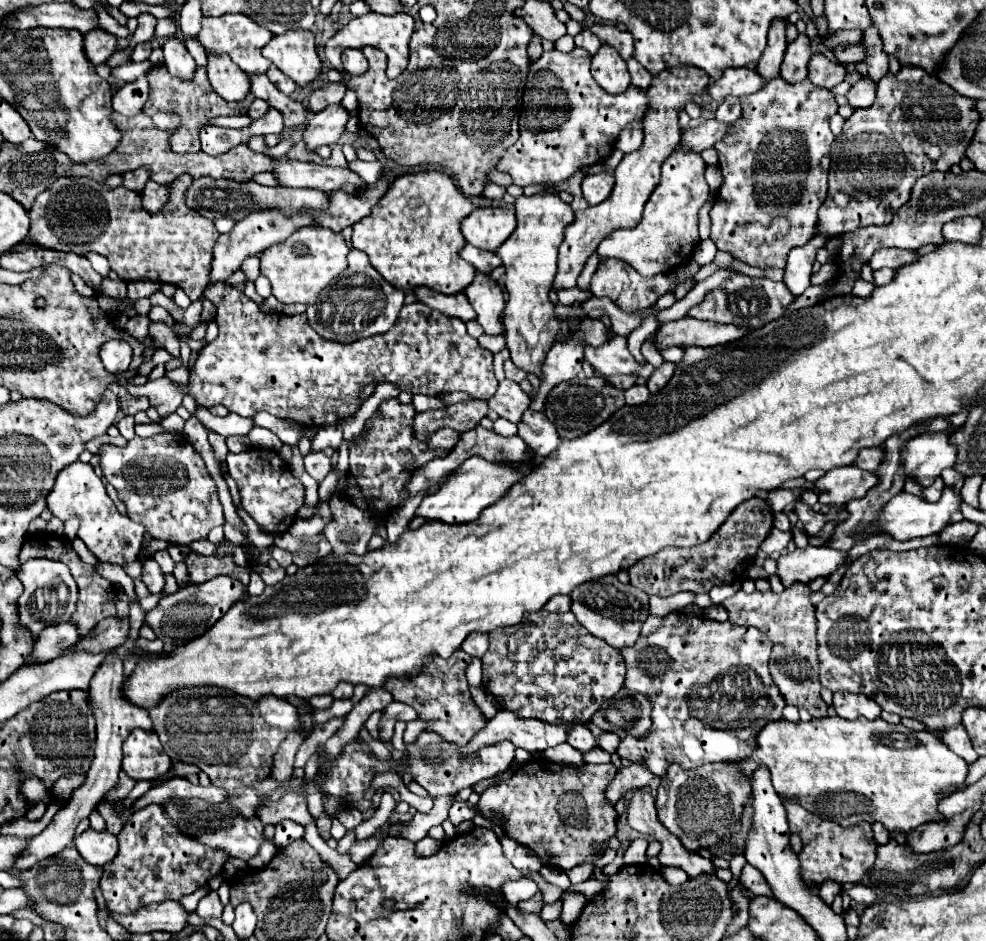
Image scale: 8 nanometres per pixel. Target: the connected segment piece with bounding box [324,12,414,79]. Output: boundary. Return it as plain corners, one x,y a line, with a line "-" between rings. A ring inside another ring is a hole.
368,12
366,16
358,16
354,20
350,20
342,30
338,30
324,46
324,56
330,64
334,64
332,68
342,72
341,63
342,52
346,48
364,48
364,46
374,46
380,48
387,56
386,74
390,79
396,78
400,72
403,72
408,65
409,60
409,42
410,36
414,32
414,18
410,14
394,14
394,16
384,16
384,14
376,14
376,12

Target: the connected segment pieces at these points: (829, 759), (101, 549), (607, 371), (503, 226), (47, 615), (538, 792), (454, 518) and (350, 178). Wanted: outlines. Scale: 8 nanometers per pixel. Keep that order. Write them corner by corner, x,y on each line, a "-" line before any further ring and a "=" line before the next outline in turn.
828,716
828,718
820,718
820,720
810,720
810,722
788,722
788,720
778,720
778,722
772,722
772,724
766,724
758,736
756,736
756,750
744,758
740,764
740,770
742,774
748,778
748,782
752,782
752,774
758,766
766,766
772,774
772,786
774,790
778,792
778,796
782,800
798,800
808,812
816,814
818,818
826,818
826,820
832,820
832,822
840,822
842,826
854,826
854,824
860,824
862,820
868,822
868,824
874,824
874,822
882,822
888,830
902,830
902,832
910,832
912,828
918,828
920,824
926,824
926,822
932,822
932,820
942,820
942,816
936,812
936,806
938,806
938,796
936,792
940,792
942,788
946,786
958,786
958,784
964,784
964,778
968,774
968,764
964,760
960,760
960,756
952,754
950,748
944,748
944,744
940,744
940,740
936,740
928,730
924,732
914,732
902,724
888,724
884,722
882,718
876,718
876,720
866,720
864,716
858,716
856,720
846,720
846,718
840,718
840,716
=
74,462
68,468
62,468
56,476
56,484
52,492
46,498
46,508
60,520
78,518
80,530
78,538
90,548
90,552
100,560
108,564
124,564
134,562
142,542
144,542
144,526
132,522
130,518
124,518
110,496
106,494
104,482
96,476
94,468
90,464
=
610,336
608,342
598,348
584,346
584,358
592,364
594,370
598,370
606,378
612,378
616,374
634,374
650,378
654,372
654,366
640,364
634,360
634,356
626,348
624,336
=
474,208
460,226
468,244
490,252
504,244
514,228
514,208
=
32,558
22,564
18,578
24,584
24,592
18,600
22,626
26,626
32,634
40,634
48,626
56,626
56,624
70,620
70,616
76,608
78,588
76,588
76,582
66,564
48,560
48,558
=
546,758
530,760
518,768
512,778
522,778
510,790
510,778
498,786
490,786
478,806
482,810
496,810
508,822
502,828
518,844
532,850
544,866
570,870
582,862
596,862
604,850
606,840
616,834
616,810
604,800
604,788
616,776
612,764
586,764
580,768
550,762
=
472,456
470,460
466,460
458,470
454,470
446,482
440,484
440,488
432,494
428,494
420,506
416,508
416,516
424,518
424,520
440,520
440,522
448,522
448,524
464,524
464,522
472,522
476,520
476,516
488,508
490,504
494,504
496,500
500,500
508,488
520,480
526,472
530,472
528,464
522,464
518,468
510,466
510,464
492,464
492,462
484,462
478,456
=
286,156
274,158
274,166
270,170
284,188
314,188
322,192
332,192
342,188
344,182
350,182
354,188
362,188
364,182
348,168
328,168
318,164
306,164
298,160
288,160

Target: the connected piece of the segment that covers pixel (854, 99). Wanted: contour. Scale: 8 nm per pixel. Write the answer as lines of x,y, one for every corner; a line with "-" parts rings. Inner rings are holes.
858,80
850,88
846,98
852,108
870,108
876,98
876,84
868,84
868,80

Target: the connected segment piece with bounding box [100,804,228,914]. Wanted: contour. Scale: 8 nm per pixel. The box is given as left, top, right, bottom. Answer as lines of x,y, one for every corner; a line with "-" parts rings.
156,804
132,812
122,832
118,834
120,852
112,862
104,866
100,890
106,898
106,906
112,912
136,912
142,906
164,900
180,900
192,894
196,888
208,882
210,876
222,872
228,856
214,848
204,848
196,840
188,840
182,832
172,828
172,820
166,820
164,810

